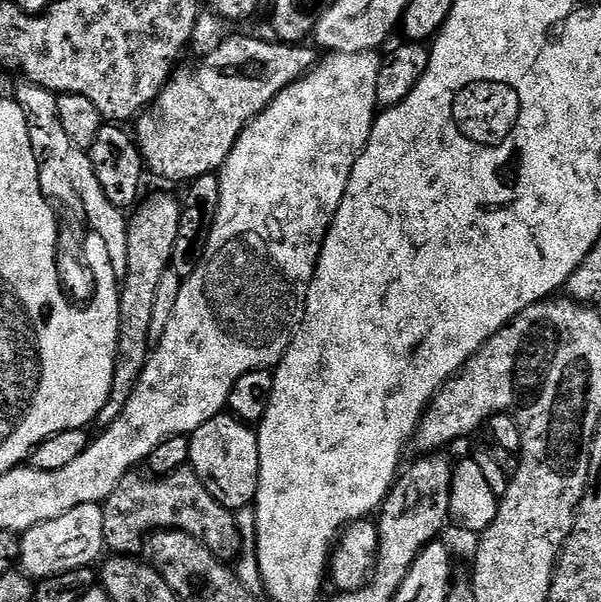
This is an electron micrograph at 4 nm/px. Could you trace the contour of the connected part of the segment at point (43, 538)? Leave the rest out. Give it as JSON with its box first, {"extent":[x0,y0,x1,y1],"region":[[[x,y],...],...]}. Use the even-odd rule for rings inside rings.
{"extent":[19,504,104,580],"region":[[[100,504],[77,505],[53,521],[45,521],[22,532],[19,544],[19,563],[32,580],[57,577],[57,573],[69,573],[69,569],[91,567],[99,554],[104,554],[103,508]]]}

